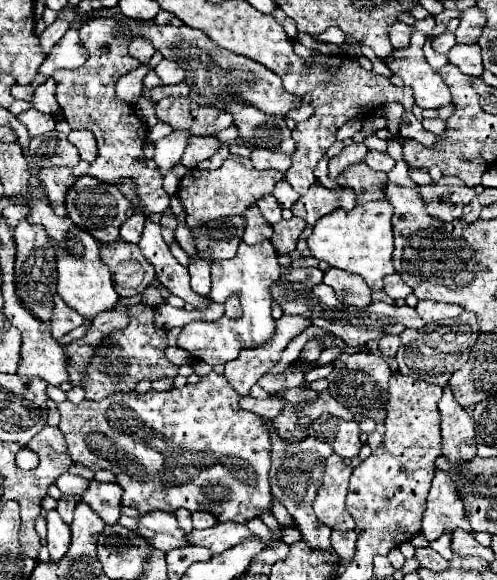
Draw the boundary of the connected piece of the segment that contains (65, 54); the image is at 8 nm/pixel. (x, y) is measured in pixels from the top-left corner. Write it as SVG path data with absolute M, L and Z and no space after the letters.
M69 28L67 34L47 54L45 62L39 68L39 74L43 74L43 76L49 78L57 70L79 68L87 58L89 58L89 54L87 54L87 48L79 40L79 32L75 28Z

